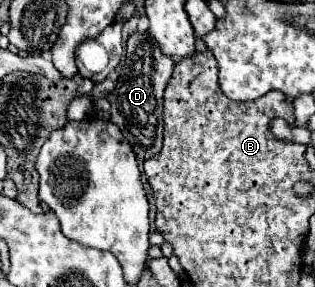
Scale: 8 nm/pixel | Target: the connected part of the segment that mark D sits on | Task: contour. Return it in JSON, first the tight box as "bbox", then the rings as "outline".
{"bbox":[109,31,175,161],"outline":[[[135,31],[127,39],[119,79],[115,83],[115,89],[109,93],[111,121],[121,129],[121,133],[131,143],[135,155],[143,161],[151,155],[157,155],[163,143],[163,119],[161,119],[163,89],[173,75],[173,67],[175,61],[161,51],[159,43],[149,35],[149,31],[145,33]]]}

